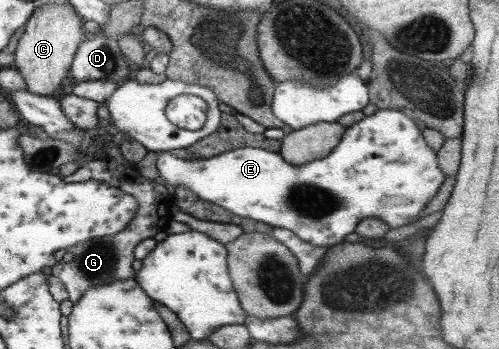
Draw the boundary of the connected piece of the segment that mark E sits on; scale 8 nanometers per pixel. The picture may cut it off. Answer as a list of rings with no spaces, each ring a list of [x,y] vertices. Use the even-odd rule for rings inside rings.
[[[377,110],[377,112],[371,114],[371,116],[365,116],[365,118],[357,118],[351,121],[351,126],[345,130],[337,146],[335,146],[326,157],[310,160],[308,163],[300,164],[299,166],[286,163],[279,153],[267,152],[265,149],[261,148],[243,147],[233,149],[229,152],[223,152],[217,156],[206,157],[205,160],[185,160],[174,156],[174,154],[168,151],[157,151],[155,168],[158,175],[174,188],[177,185],[188,188],[193,194],[201,198],[201,200],[227,210],[229,215],[241,216],[241,218],[248,218],[255,220],[255,222],[263,222],[263,224],[268,224],[275,228],[285,228],[285,230],[289,230],[297,236],[299,240],[303,240],[306,243],[308,242],[313,246],[332,246],[345,242],[343,238],[350,232],[353,232],[357,222],[363,220],[363,218],[379,218],[379,220],[383,220],[389,228],[397,228],[397,226],[403,226],[403,224],[410,224],[410,222],[418,218],[419,212],[421,212],[421,210],[427,206],[427,202],[435,196],[437,188],[443,184],[444,179],[436,161],[436,151],[429,148],[429,145],[424,141],[422,132],[417,130],[415,121],[407,118],[402,112],[395,112],[395,110]]]

